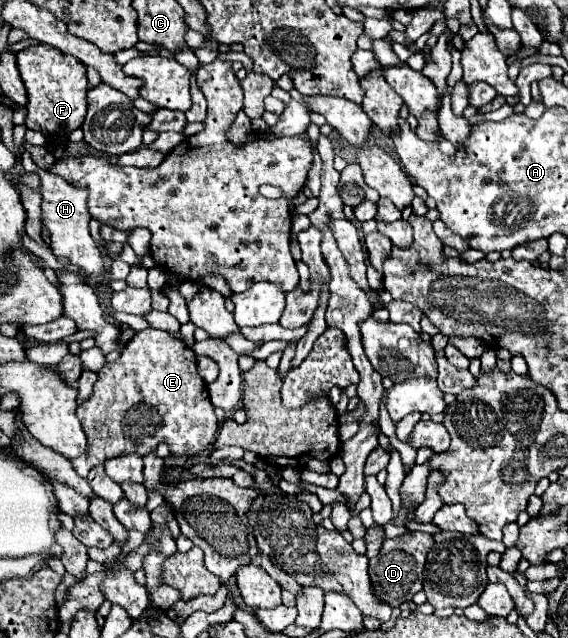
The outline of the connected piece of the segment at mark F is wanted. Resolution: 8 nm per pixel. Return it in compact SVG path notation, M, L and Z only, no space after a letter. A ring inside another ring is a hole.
M37 44L17 54L17 66L29 98L25 120L29 130L37 130L41 134L71 134L83 124L87 112L85 94L89 90L89 84L87 68L77 62L77 58L63 54L53 46Z

